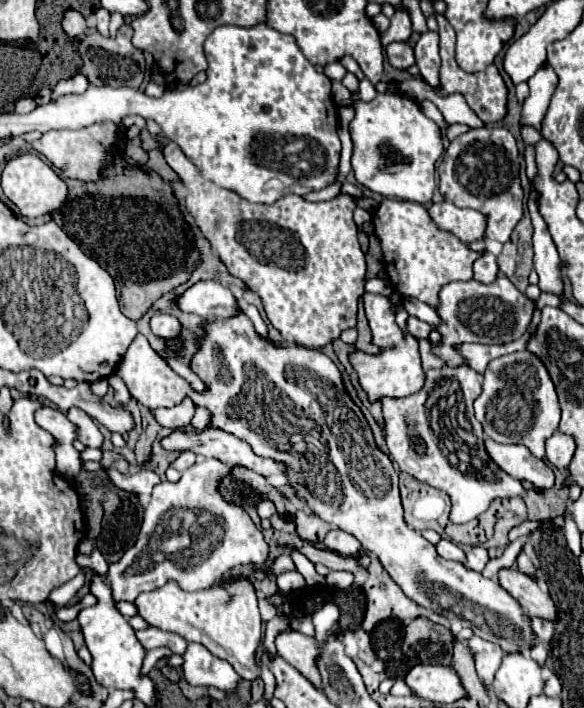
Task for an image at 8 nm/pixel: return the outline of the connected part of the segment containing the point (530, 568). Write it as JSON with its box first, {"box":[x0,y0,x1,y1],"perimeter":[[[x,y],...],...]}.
{"box":[516,549,536,579],"perimeter":[[[522,549],[520,553],[518,553],[518,559],[516,559],[516,565],[518,565],[518,569],[522,571],[522,573],[526,573],[526,575],[530,575],[532,579],[536,579],[536,565],[534,565],[534,561],[532,561],[532,557]]]}

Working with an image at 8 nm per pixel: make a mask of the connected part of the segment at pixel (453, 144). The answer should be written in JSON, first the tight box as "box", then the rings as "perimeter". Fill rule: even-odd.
{"box":[438,127,524,243],"perimeter":[[[506,127],[468,129],[464,135],[450,141],[446,153],[442,155],[438,165],[440,193],[446,201],[458,207],[470,207],[484,213],[486,237],[504,243],[522,219],[524,191],[520,187],[518,169],[516,139]]]}

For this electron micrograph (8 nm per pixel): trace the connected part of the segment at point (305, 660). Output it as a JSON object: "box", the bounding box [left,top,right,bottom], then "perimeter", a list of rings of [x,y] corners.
{"box":[276,629,320,689],"perimeter":[[[284,629],[276,635],[276,651],[292,667],[296,667],[306,679],[310,679],[320,689],[320,673],[316,669],[316,657],[320,653],[316,639],[308,637],[296,629]]]}

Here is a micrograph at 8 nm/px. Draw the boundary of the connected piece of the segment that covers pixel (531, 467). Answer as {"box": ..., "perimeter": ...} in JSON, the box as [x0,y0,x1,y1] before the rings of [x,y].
{"box":[484,437,554,487],"perimeter":[[[486,437],[484,441],[490,459],[508,475],[530,481],[536,487],[554,487],[554,471],[548,463],[532,457],[524,445],[502,445]]]}

